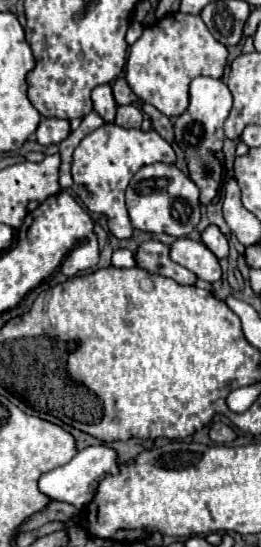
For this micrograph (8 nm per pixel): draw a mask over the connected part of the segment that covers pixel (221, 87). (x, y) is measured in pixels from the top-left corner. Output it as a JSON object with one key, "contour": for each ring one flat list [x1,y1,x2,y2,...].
{"contour":[[198,76,190,84,190,106,174,124,176,146,184,152,186,160,188,160,190,180,198,186,202,204,212,202,212,198,218,194,218,188,220,188,222,178,224,178,224,166,216,158,216,152,222,150,222,144,226,138,222,126,230,114,230,108,232,108,232,94,230,94,228,86,222,80]]}

